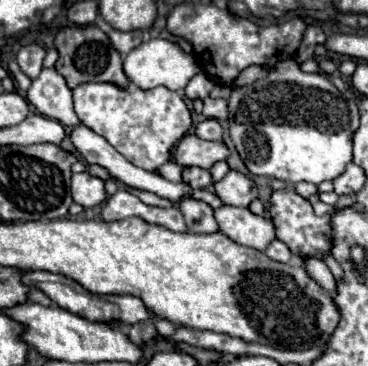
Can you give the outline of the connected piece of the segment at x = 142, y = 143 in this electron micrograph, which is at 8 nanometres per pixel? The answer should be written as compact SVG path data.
M80 84L72 92L74 92L74 108L82 124L92 128L96 134L104 136L126 160L150 172L156 172L160 164L170 160L172 148L192 126L192 116L182 96L178 92L168 92L168 88L140 90L138 130L136 130L136 112L128 108L128 92L120 88L116 92L112 84Z

